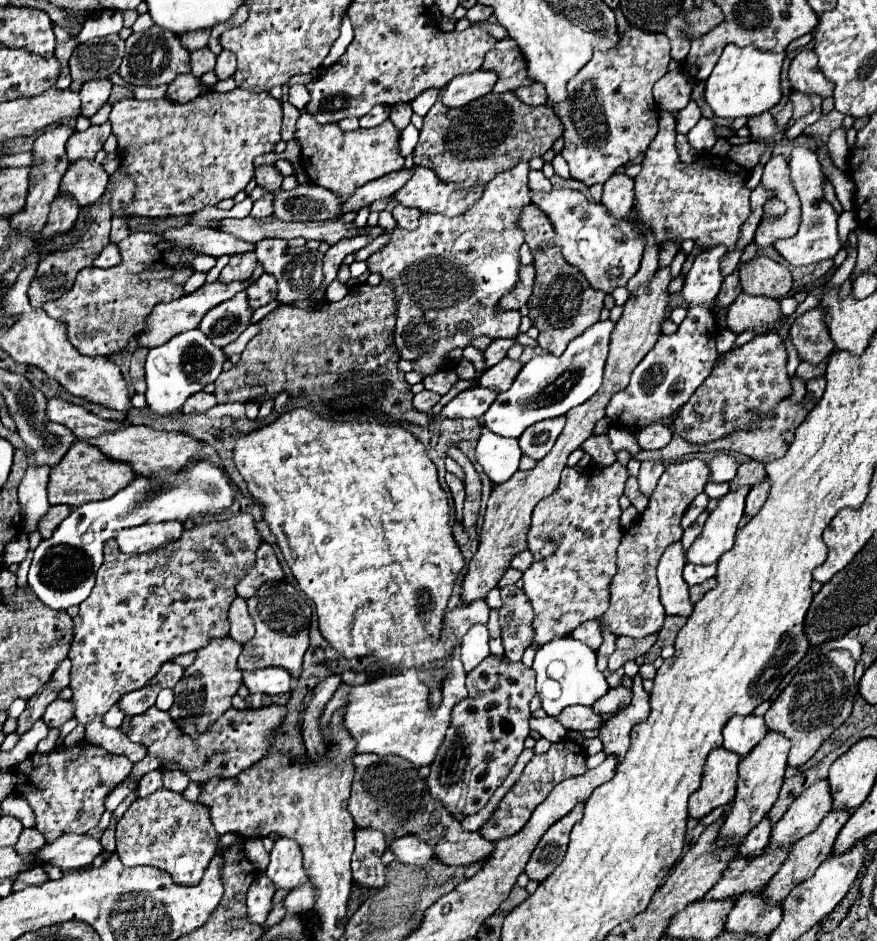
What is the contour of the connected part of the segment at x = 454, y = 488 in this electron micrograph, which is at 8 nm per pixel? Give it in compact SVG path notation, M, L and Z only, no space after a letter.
M446 474L446 484L452 492L452 498L454 498L454 506L456 506L456 518L458 522L462 520L462 504L464 504L464 484L462 480L456 476L456 474Z

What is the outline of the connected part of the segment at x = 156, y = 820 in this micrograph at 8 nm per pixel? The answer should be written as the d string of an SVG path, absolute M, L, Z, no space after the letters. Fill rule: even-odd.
M160 788L146 798L138 798L124 818L116 824L116 852L124 866L154 866L168 872L176 884L194 886L200 882L206 866L210 864L212 856L216 854L218 832L214 832L210 822L210 808L198 802L190 802L184 798L182 792L174 792L168 788Z

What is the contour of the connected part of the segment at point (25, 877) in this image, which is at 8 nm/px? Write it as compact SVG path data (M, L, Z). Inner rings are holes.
M34 866L34 868L28 868L16 876L12 890L16 892L16 890L24 890L26 886L40 886L44 882L48 882L48 874L44 872L42 866Z

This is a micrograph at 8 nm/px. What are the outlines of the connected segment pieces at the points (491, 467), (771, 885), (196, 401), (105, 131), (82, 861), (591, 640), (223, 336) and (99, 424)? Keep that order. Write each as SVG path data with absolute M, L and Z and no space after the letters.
M484 426L480 428L482 434L476 446L476 460L492 482L501 484L518 470L522 450L516 438L496 436L494 432L488 432L488 428Z
M842 808L830 810L828 816L820 822L820 826L818 826L814 832L810 832L810 834L804 836L804 838L800 838L800 840L792 846L792 852L790 852L790 856L786 858L786 862L782 864L780 872L776 872L776 876L768 882L768 888L764 888L764 898L766 898L770 904L780 904L796 884L808 880L808 878L816 872L816 868L820 866L820 862L832 852L832 846L834 846L834 842L836 842L836 838L838 838L838 832L840 832L842 826L848 822L850 814L852 814L850 810L842 810Z
M196 392L196 394L192 394L192 396L184 402L182 412L184 412L184 414L200 414L200 412L212 408L212 406L216 406L216 398L214 398L212 394Z
M110 122L102 126L90 126L86 132L74 132L66 144L68 160L94 160L96 152L102 150L102 144L110 136Z
M64 834L54 842L46 842L32 856L44 866L56 866L62 870L74 870L92 864L92 860L102 854L104 848L98 838L90 834Z
M588 620L588 624L580 624L580 628L572 632L572 638L584 642L592 650L598 650L598 646L602 644L602 632L598 620Z
M246 292L214 306L200 322L200 330L216 344L226 346L234 342L252 324L252 308L248 308Z
M58 398L48 400L48 418L70 428L78 440L90 440L104 432L112 432L112 428L124 426L120 420L102 420L84 406L76 406Z

